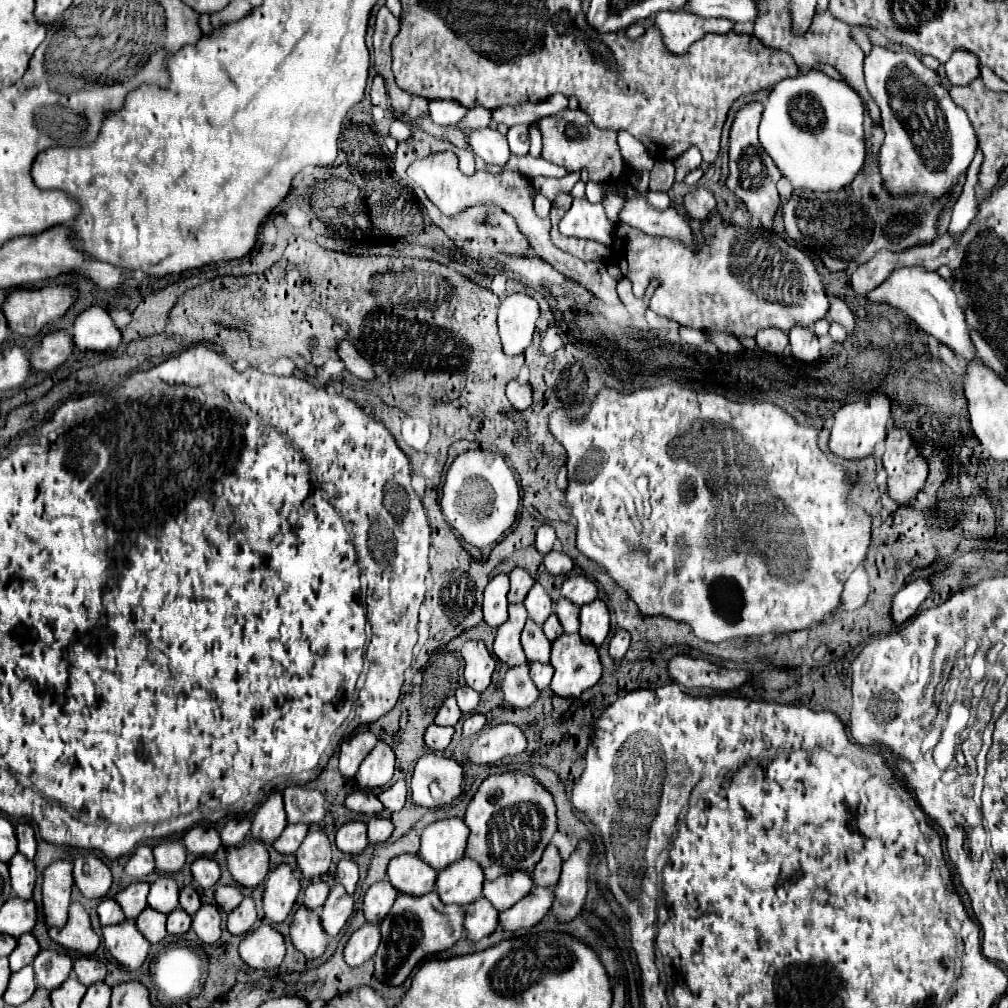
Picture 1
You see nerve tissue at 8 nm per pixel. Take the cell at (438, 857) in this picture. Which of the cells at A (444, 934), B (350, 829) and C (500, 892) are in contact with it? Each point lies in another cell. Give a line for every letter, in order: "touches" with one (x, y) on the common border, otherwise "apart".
A: apart
B: apart
C: apart

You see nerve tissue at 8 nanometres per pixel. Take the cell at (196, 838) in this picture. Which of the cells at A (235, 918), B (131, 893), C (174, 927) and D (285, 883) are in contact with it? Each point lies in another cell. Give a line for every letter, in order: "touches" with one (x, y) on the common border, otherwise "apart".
A: apart
B: apart
C: apart
D: apart

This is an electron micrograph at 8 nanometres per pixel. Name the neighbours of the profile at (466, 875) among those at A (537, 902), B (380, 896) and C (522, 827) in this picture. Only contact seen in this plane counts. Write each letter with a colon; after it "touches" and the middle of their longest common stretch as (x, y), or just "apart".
A: apart
B: apart
C: touches (477, 863)

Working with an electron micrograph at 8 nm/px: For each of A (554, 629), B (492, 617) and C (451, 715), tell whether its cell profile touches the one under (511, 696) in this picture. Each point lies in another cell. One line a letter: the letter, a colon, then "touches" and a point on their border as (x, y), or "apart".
A: apart
B: apart
C: apart

